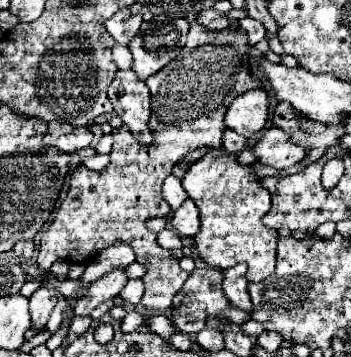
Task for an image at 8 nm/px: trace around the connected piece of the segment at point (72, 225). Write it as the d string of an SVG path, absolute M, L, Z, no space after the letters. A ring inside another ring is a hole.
M193 21L187 45L175 57L175 65L167 65L145 81L151 89L153 101L149 127L155 135L155 143L151 147L141 147L123 125L111 133L115 141L109 153L109 167L105 171L95 173L81 165L71 173L69 193L55 213L55 219L41 233L37 257L39 267L49 269L57 259L67 263L85 263L111 243L127 243L133 247L137 261L147 267L141 305L151 311L169 309L175 293L183 287L189 273L179 267L179 261L171 255L171 251L159 247L157 235L145 227L145 221L171 213L169 203L163 199L161 185L165 177L171 175L173 165L199 147L221 149L223 131L227 129L223 115L227 113L231 99L249 89L261 87L261 81L251 75L249 59L249 39L241 27L209 31L201 23ZM173 83L177 87L177 101L169 101Z

